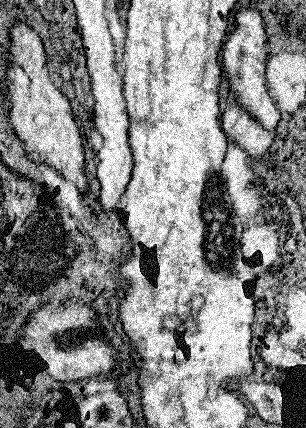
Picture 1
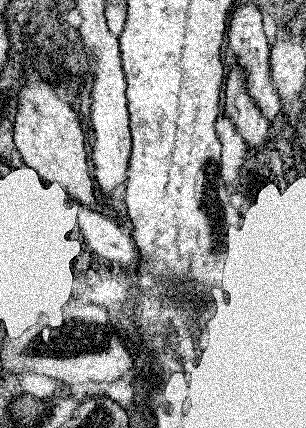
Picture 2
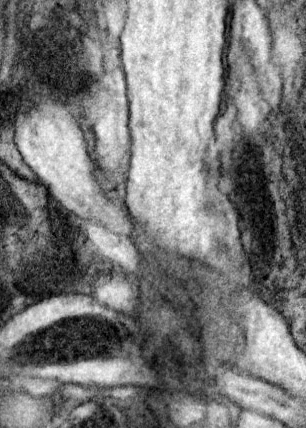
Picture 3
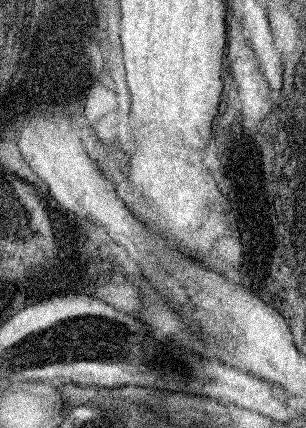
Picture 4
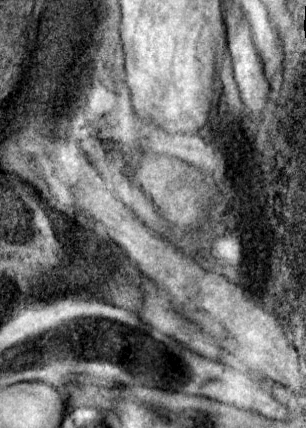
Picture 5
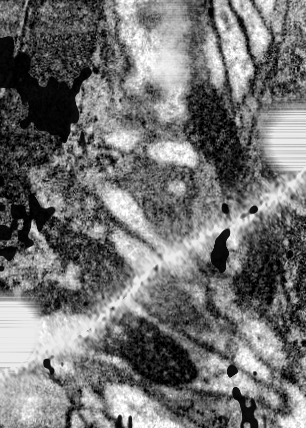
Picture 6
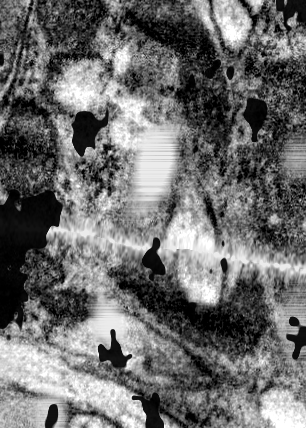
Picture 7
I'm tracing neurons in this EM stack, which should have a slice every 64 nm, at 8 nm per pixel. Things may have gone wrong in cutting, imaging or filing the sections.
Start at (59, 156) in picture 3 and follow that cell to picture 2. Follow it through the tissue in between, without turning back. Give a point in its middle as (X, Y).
(48, 133)

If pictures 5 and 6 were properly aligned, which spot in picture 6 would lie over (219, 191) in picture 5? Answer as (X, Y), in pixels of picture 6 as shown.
(211, 197)

